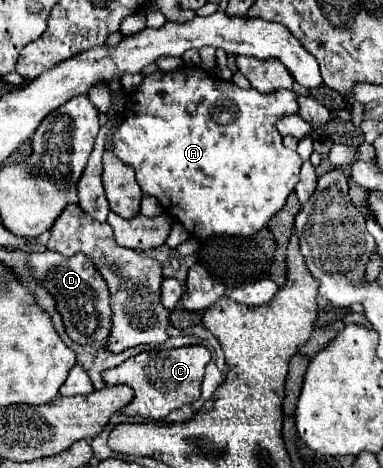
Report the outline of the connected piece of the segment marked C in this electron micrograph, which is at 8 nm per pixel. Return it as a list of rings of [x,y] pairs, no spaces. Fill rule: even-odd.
[[[182,346],[166,350],[164,356],[158,352],[140,352],[116,368],[104,370],[102,378],[106,384],[128,384],[134,390],[134,400],[122,408],[122,414],[142,416],[152,420],[166,418],[172,410],[192,404],[200,396],[200,382],[204,368],[210,362],[210,350],[206,346]]]

